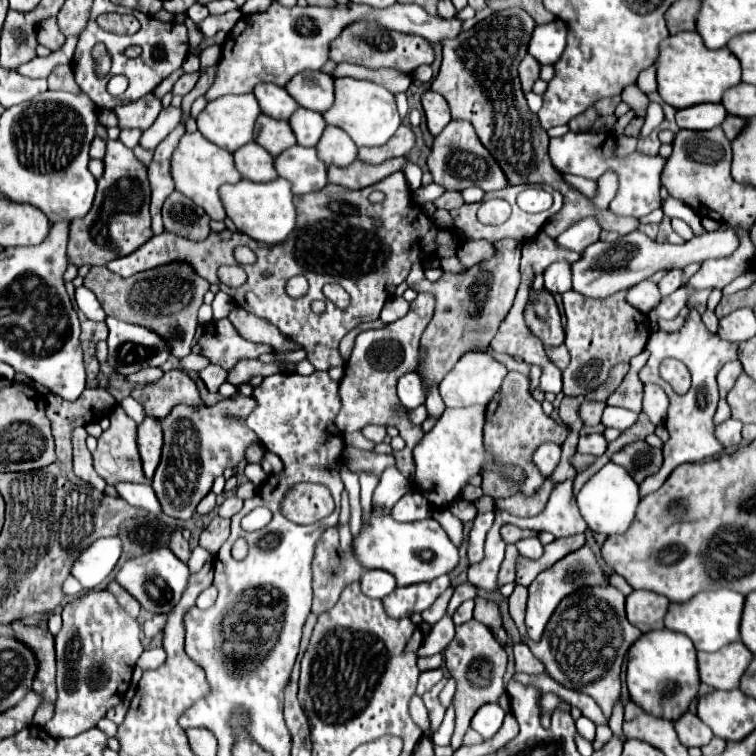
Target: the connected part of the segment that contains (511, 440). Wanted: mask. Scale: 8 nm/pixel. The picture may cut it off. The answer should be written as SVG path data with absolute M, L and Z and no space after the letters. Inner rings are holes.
M509 373L501 385L501 391L495 395L495 399L487 405L487 423L485 423L485 445L491 449L501 461L521 465L527 473L527 481L521 485L515 485L511 481L505 481L497 473L485 473L483 475L483 491L489 497L513 497L515 493L523 493L527 497L535 495L535 491L543 485L545 477L537 467L533 467L533 451L541 443L557 443L561 445L568 436L568 428L550 416L545 415L541 409L541 403L537 403L529 395L529 377L521 373Z

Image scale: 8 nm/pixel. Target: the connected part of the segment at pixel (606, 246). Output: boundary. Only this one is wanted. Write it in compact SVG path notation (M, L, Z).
M733 229L725 231L709 231L705 235L693 237L691 241L685 241L681 245L671 245L671 243L657 243L649 239L641 231L633 231L625 237L619 237L615 243L605 243L597 241L589 245L581 259L571 265L573 271L573 289L585 297L609 297L617 291L629 289L637 285L643 279L649 279L653 273L661 269L683 269L689 263L703 263L705 259L717 259L717 257L727 257L737 249L737 235Z

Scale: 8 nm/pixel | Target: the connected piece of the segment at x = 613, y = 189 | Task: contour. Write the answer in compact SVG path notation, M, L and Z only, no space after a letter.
M605 173L597 181L597 195L591 199L591 203L597 207L597 211L607 209L609 201L615 197L615 193L617 193L617 177L615 177L615 173Z

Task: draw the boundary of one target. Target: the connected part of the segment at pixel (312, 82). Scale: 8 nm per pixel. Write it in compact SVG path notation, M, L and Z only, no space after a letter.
M303 71L301 75L295 75L285 89L297 103L305 109L313 109L317 113L325 113L329 105L333 105L335 87L333 77L323 71Z

